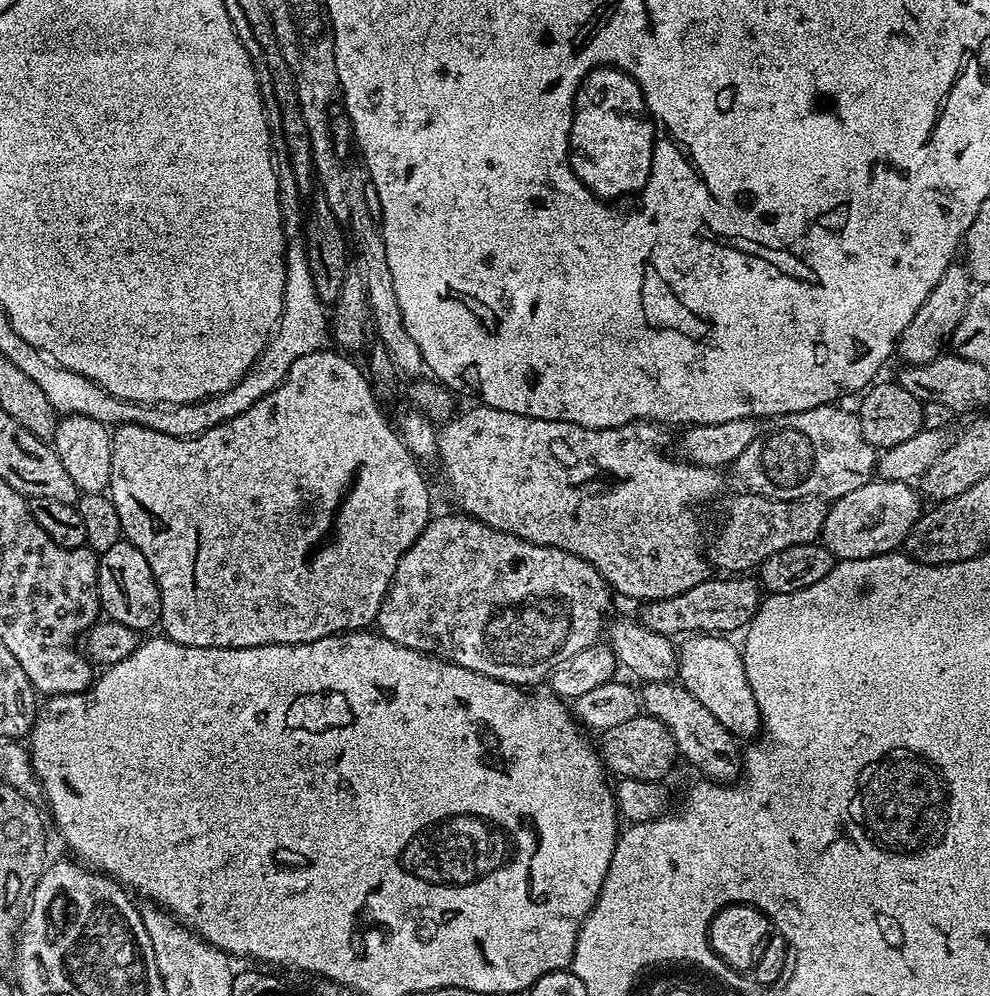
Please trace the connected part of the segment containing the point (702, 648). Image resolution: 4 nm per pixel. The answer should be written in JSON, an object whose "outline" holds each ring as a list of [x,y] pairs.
{"outline":[[[724,634],[685,635],[678,644],[676,675],[679,683],[718,718],[726,731],[736,738],[755,737],[762,728],[760,711],[746,678],[741,649],[728,640],[731,639]]]}

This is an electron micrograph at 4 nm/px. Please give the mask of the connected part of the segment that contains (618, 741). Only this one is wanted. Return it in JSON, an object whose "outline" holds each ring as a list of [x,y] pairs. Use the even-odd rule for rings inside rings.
{"outline":[[[641,714],[630,718],[630,722],[622,722],[619,726],[610,726],[610,730],[599,733],[598,755],[607,771],[616,778],[625,780],[663,781],[664,775],[678,760],[674,738],[670,730],[658,718]]]}

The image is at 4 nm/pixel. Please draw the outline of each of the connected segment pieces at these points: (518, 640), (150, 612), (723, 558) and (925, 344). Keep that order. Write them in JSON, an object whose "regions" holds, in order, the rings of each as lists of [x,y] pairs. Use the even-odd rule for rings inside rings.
{"regions":[[[[467,514],[455,515],[437,515],[429,520],[427,526],[422,530],[422,534],[414,542],[414,546],[410,546],[410,550],[406,550],[402,554],[402,558],[394,570],[394,578],[390,582],[388,593],[384,596],[382,606],[376,615],[375,627],[380,635],[398,646],[418,650],[426,656],[437,656],[439,660],[446,660],[449,664],[457,664],[466,670],[474,670],[478,674],[486,674],[495,680],[517,686],[536,686],[532,684],[549,677],[558,662],[563,662],[580,650],[585,650],[591,644],[597,643],[599,636],[596,635],[599,632],[601,635],[602,629],[605,627],[604,615],[607,614],[608,607],[612,604],[614,593],[608,587],[608,583],[600,577],[598,570],[594,570],[594,566],[590,566],[590,562],[586,562],[561,548],[531,544],[514,534],[499,532],[486,526],[480,520],[473,520]]],[[[121,539],[110,550],[99,553],[100,565],[98,566],[98,594],[103,615],[110,620],[122,622],[122,626],[130,626],[134,631],[144,634],[155,629],[160,622],[160,591],[158,582],[150,570],[150,562],[142,558],[142,550],[138,550],[127,540]]],[[[732,496],[728,505],[724,508],[724,521],[712,540],[712,545],[707,545],[706,555],[708,563],[713,569],[721,568],[724,574],[748,574],[759,569],[760,564],[770,554],[778,550],[786,550],[786,546],[798,546],[799,544],[811,544],[823,533],[824,519],[828,513],[825,501],[819,498],[807,500],[775,500],[765,496]]],[[[954,262],[942,274],[938,286],[930,290],[926,302],[918,306],[918,314],[910,318],[910,326],[902,330],[899,340],[896,341],[895,355],[904,359],[905,365],[925,364],[934,357],[941,355],[943,346],[945,347],[946,338],[951,337],[952,331],[958,326],[962,314],[966,310],[966,302],[970,295],[970,277],[967,267],[963,263]]]]}

